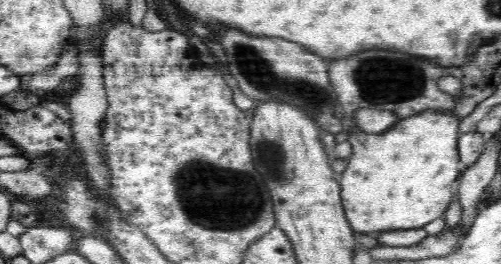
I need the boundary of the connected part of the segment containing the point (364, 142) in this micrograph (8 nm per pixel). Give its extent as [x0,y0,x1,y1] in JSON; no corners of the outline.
[340,110,461,234]

